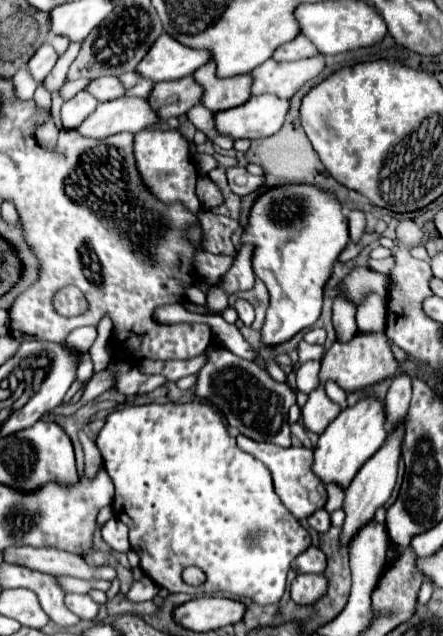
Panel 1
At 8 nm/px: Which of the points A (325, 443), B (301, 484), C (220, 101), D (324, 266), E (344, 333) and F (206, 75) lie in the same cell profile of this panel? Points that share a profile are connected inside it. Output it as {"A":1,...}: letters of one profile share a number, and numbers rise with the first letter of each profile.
{"A":1,"B":2,"C":3,"D":4,"E":5,"F":3}

